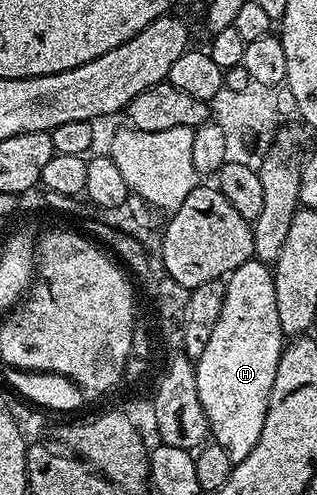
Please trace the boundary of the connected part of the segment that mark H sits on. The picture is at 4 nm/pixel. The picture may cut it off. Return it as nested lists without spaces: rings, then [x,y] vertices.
[[[257,259],[242,263],[242,267],[228,274],[222,315],[218,315],[218,323],[214,323],[210,343],[206,343],[206,349],[194,361],[198,399],[202,403],[202,411],[206,411],[211,440],[221,445],[234,463],[246,459],[262,435],[262,423],[266,423],[270,391],[274,387],[274,371],[278,371],[278,359],[286,344],[282,323],[278,319],[272,275],[273,270]]]

